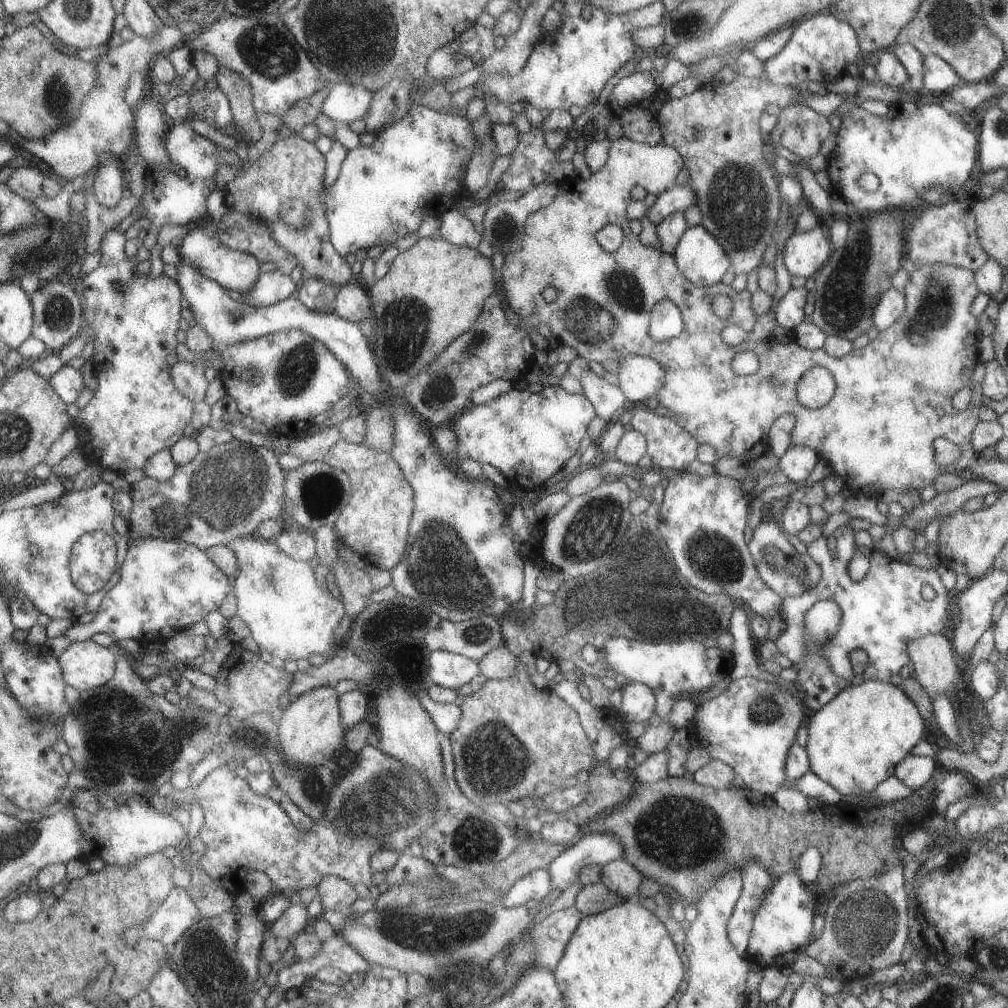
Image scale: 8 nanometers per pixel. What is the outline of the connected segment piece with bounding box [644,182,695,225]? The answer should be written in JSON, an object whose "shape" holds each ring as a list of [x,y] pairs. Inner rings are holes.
{"shape":[[[686,182],[680,186],[671,184],[653,199],[653,204],[647,207],[645,218],[651,224],[659,224],[670,212],[681,211],[689,205],[695,205],[695,195],[692,188]]]}

